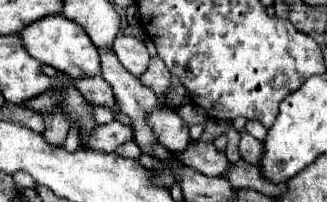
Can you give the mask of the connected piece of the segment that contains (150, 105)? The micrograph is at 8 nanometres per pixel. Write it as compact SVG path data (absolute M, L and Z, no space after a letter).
M98 49L98 55L100 55L100 69L102 69L102 77L108 81L108 85L112 87L112 93L114 93L114 99L118 103L118 107L122 109L122 113L126 113L130 119L132 119L132 127L136 131L136 141L140 145L140 149L150 155L150 157L158 157L158 159L168 159L168 149L162 147L158 143L158 139L154 137L154 133L150 131L150 127L146 125L146 113L150 113L152 109L160 107L156 95L146 89L134 75L130 75L122 65L120 61L116 59L114 51L112 49Z

